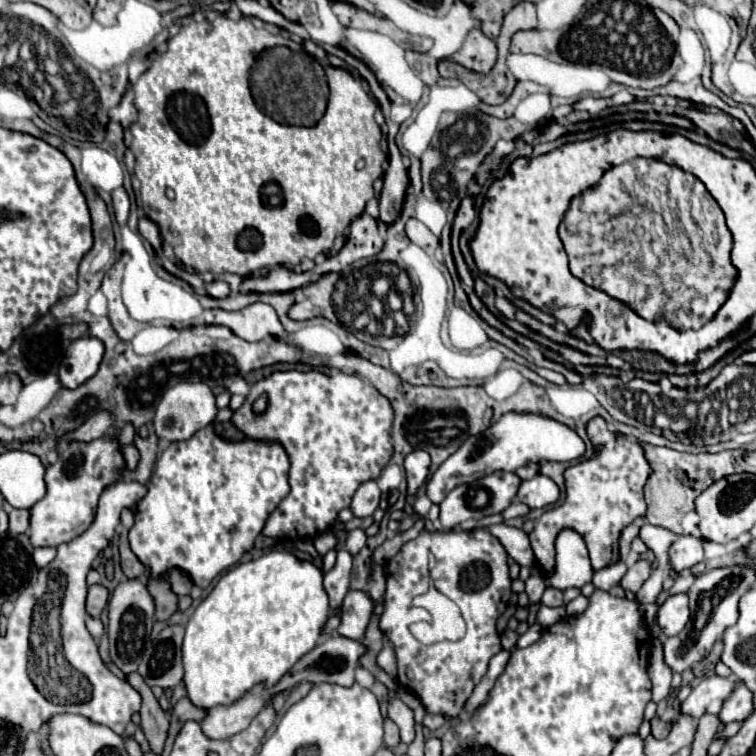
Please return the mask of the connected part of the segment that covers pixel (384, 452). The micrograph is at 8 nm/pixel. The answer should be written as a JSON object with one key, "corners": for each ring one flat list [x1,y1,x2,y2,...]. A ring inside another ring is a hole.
{"corners":[[275,371,273,375,251,385,243,405,233,413,231,423,245,433,247,439,261,439,279,443,289,457,289,495,271,511,265,521,263,535,285,541,313,539,317,533,329,531,337,521,337,513,351,505,351,497,357,491,359,483,369,479,377,479,383,467,389,463,393,455,391,447,391,423,393,409,389,399,385,399,373,385,363,381,357,375,325,375,319,371],[261,391,269,393,269,409,263,417,257,417,251,409,251,403,261,395]]}

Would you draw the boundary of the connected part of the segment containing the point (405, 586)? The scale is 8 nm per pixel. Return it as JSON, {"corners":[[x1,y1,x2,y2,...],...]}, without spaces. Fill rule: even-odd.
{"corners":[[473,529,473,531,421,531,417,539,407,541,399,553,385,565,385,577,387,577,387,591,385,591,385,611,381,615,381,631,383,635,395,645,397,653,397,683,401,687,411,689,423,707,429,713,443,713,451,719,457,719,463,713,463,707,467,699,471,697,475,685,481,681,481,677,487,671,489,659,501,651,501,637,495,629,497,619,507,609,511,599,511,577,509,577,509,565,507,563,507,551,499,543,497,537,493,537,487,529],[429,581,439,589,443,595,447,595,451,601,459,605,459,611,463,613,467,633,463,639,455,641,453,645,421,645,409,631,411,625,411,597,417,597,425,593,429,587]]}

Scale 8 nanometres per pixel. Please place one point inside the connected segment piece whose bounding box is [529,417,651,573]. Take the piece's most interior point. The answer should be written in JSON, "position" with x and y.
{"position":[605,494]}

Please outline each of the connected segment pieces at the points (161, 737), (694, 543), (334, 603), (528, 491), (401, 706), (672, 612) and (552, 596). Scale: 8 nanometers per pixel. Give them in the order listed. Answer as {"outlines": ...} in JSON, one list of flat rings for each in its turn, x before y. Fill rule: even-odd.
{"outlines":[[[131,673,127,677,129,685,141,695,143,703,141,703,141,727,143,733,149,741,149,747,155,755,159,755,163,751,163,743,167,739,167,731,169,731,169,717,159,709,157,699,153,695,153,691,147,687,147,683,143,681,143,677,139,673]],[[681,535,675,539,675,543,669,549,669,563,679,573,683,569,691,569,701,561,703,561,703,543,697,537]],[[333,569,333,571,325,573,323,587,325,587,325,593,329,595,329,603,331,603,333,613,337,613,343,603,345,593,349,591,349,573,345,569]],[[537,475,535,479,523,481,519,487,517,501,529,505,531,509,541,509,547,505,553,505,559,499,561,491,557,483,545,475]],[[395,697,389,703,387,717,397,723,399,731,401,731,401,743,407,743,409,745,415,739,415,719,413,719,413,711,401,699]],[[679,593,679,595,669,597,661,605,659,615,657,615,659,627,663,629,663,633,667,637,677,635,685,627,687,619,689,619,689,599,687,599,685,593]],[[547,587,545,593,543,593,543,599,541,599,543,605,547,607,561,607,563,605,563,593,559,589,553,589,553,587]]]}

